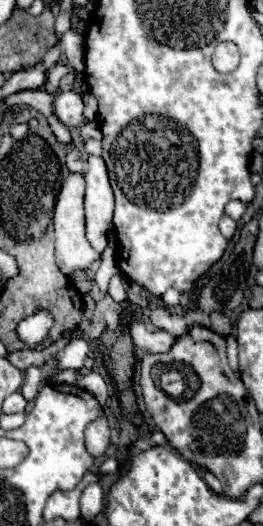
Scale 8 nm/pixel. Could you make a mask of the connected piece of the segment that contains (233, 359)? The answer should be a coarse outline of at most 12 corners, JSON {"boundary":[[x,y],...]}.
{"boundary":[[228,335],[228,361],[238,373],[238,349],[232,335]]}

